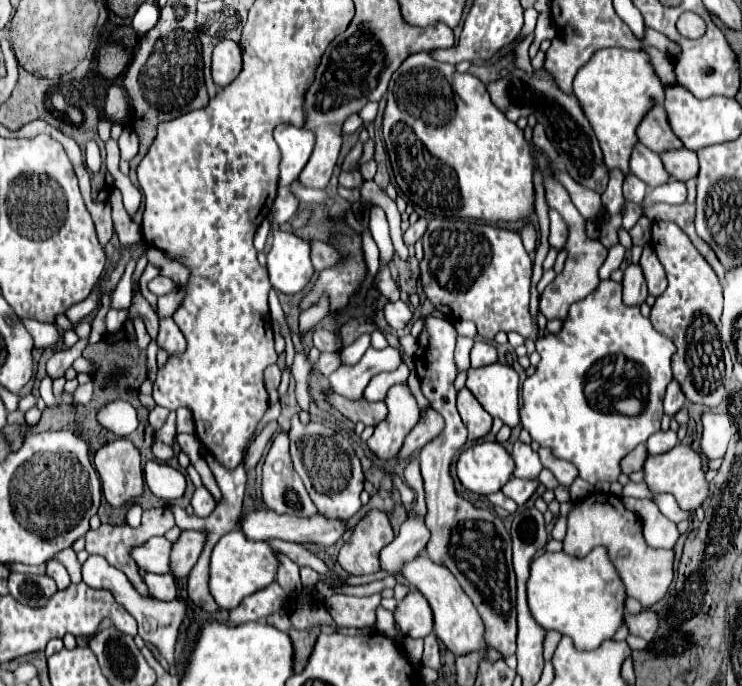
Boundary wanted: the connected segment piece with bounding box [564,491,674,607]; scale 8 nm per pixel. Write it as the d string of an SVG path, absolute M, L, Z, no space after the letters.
M594 491L578 501L574 501L568 513L568 531L564 537L564 551L572 557L586 557L594 547L606 547L608 557L618 571L626 595L638 599L642 607L650 607L660 601L672 579L674 579L674 551L652 549L642 537L642 521L624 507L622 499L612 493Z

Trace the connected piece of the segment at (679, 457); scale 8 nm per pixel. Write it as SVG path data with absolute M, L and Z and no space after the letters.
M678 443L674 449L662 453L662 455L654 455L654 457L648 457L644 461L644 483L648 485L650 493L672 493L680 505L680 509L686 509L686 511L694 511L698 509L706 497L708 497L708 481L704 477L704 471L702 471L702 461L700 461L700 453L692 451L688 445L682 445Z

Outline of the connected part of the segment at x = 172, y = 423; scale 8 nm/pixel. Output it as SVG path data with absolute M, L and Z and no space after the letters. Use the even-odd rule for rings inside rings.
M170 413L164 427L158 431L156 439L160 439L162 443L166 445L174 445L174 439L176 439L176 413Z

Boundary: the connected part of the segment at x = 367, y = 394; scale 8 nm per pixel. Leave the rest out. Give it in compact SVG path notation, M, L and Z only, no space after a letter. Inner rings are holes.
M404 364L404 371L396 370L372 377L370 383L368 383L368 387L364 389L364 399L370 401L370 403L372 403L372 401L384 401L386 391L393 385L396 385L396 383L400 383L403 379L403 375L404 382L406 382L410 375L410 370L406 364Z

